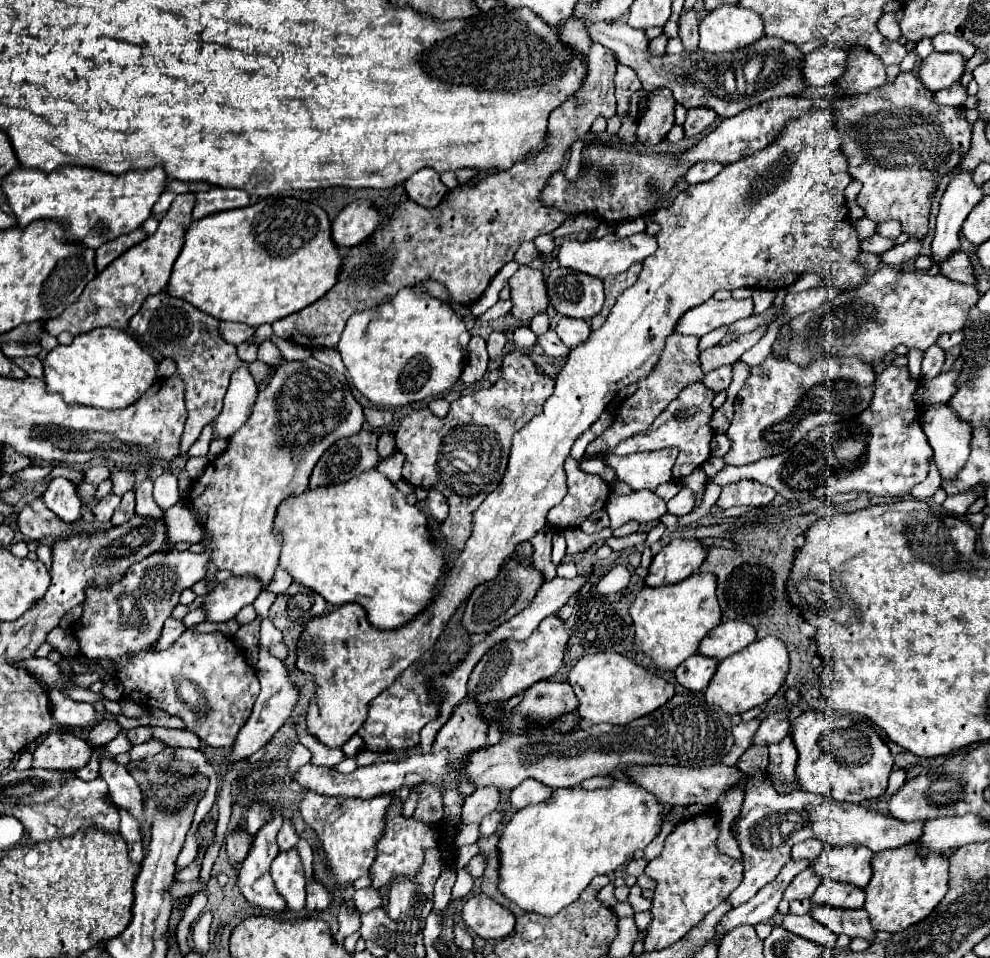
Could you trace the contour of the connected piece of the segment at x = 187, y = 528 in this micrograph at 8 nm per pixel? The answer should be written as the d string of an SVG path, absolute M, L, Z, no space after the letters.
M180 500L176 506L172 506L166 514L166 528L168 528L168 544L176 542L186 542L186 544L196 544L202 538L200 526L196 526L196 514L184 506L184 500Z

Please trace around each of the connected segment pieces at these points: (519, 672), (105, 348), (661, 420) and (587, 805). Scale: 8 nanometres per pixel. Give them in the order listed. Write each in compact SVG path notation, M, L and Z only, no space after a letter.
M548 616L526 640L522 642L504 640L492 646L482 656L482 660L474 666L470 674L468 690L478 702L492 702L492 700L504 702L528 690L532 684L552 678L564 664L566 648L568 648L568 628L564 626L564 620L558 616Z
M106 328L80 334L68 346L54 348L44 358L44 382L48 392L58 392L68 404L116 410L132 406L158 380L158 360L128 332Z
M702 382L688 384L678 394L678 398L674 398L668 404L668 408L652 422L652 426L646 432L640 432L632 438L626 438L612 452L614 454L632 454L632 452L656 450L656 448L678 448L680 454L674 464L674 480L686 478L690 472L694 472L698 466L702 466L710 456L710 440L714 436L714 430L708 426L712 412L714 412L712 400L714 400L714 392L704 388Z
M614 780L612 786L596 790L584 790L580 786L556 788L548 800L518 810L506 824L506 830L498 842L498 890L508 900L516 902L522 910L554 916L562 908L576 902L580 892L590 884L594 876L614 872L618 866L630 862L636 850L644 850L660 834L664 810L664 804L654 794L628 780Z

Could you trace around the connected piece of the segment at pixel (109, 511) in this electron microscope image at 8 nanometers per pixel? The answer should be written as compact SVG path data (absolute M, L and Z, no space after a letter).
M108 494L104 500L100 500L100 502L94 506L92 512L94 512L94 516L96 516L98 522L110 522L110 518L112 518L114 510L118 508L118 504L120 504L120 496Z

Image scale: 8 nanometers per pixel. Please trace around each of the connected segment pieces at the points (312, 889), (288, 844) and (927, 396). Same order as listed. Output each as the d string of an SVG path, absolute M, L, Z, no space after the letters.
M312 878L312 880L306 882L306 890L308 890L306 908L308 908L310 912L314 912L314 910L324 910L324 908L330 906L332 896L330 896L330 892L324 888L322 882L318 882L318 880Z
M284 820L284 823L278 832L278 846L280 850L290 850L296 846L296 842L300 839L299 835L296 834L296 830L288 820Z
M958 355L950 372L940 374L940 376L936 376L932 380L922 380L920 386L916 388L916 402L920 402L920 406L922 404L947 403L948 398L956 390L954 380L960 374L962 364L964 364L964 358L962 358L962 355Z

